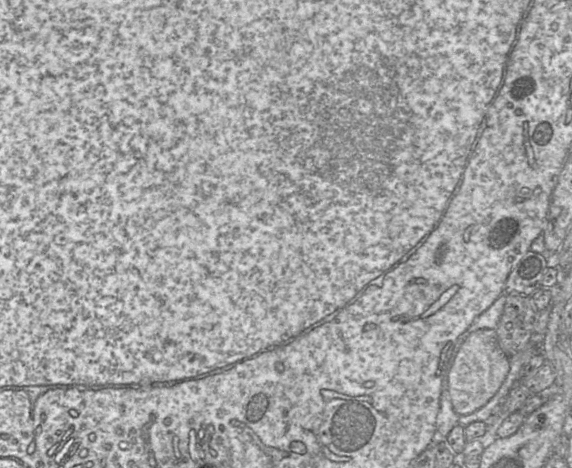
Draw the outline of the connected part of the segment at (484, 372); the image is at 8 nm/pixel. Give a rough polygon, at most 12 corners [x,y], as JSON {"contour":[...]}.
{"contour":[[495,329],[472,332],[445,378],[458,415],[487,404],[510,359]]}

